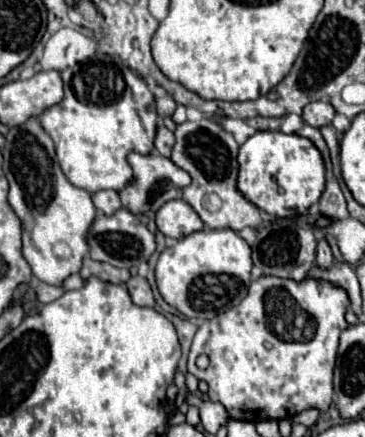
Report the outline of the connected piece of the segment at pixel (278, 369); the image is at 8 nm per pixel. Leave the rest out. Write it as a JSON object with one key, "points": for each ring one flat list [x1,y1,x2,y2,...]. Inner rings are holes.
{"points":[[265,275,249,285,247,297,237,307,219,313,217,317,205,321,197,329,189,351,189,373,209,383,209,399,219,401,227,409,231,419,279,421,291,419,293,415,307,409,319,409,323,413,329,409,333,397,333,367,337,357,339,335,347,327,347,307,347,293,339,287,333,287,327,281,315,281,309,277,301,283,295,283,291,279],[201,353,209,355,211,361,205,371,201,371,195,365,195,359]]}

